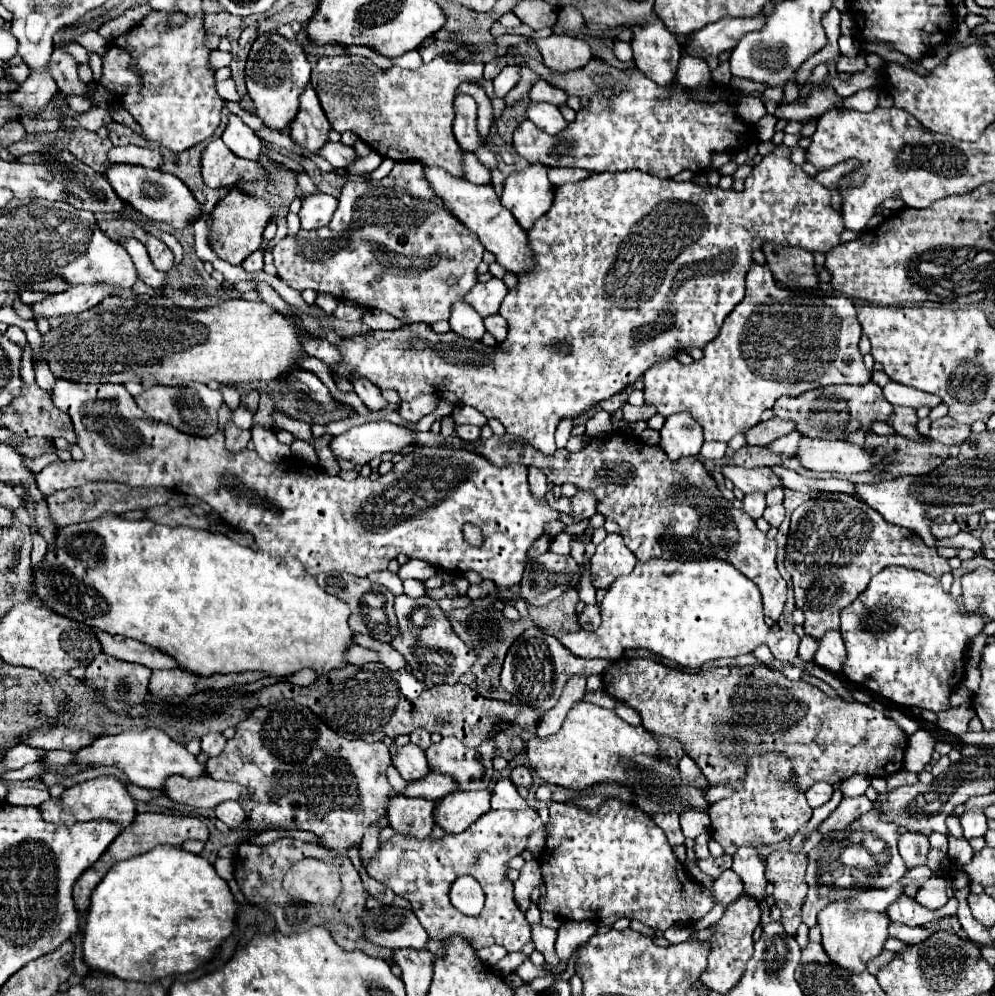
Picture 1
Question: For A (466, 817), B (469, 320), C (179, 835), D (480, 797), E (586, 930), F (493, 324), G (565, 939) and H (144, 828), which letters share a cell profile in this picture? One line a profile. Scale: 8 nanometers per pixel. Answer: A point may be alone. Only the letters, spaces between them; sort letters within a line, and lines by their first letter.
A D
B
C H
E G
F

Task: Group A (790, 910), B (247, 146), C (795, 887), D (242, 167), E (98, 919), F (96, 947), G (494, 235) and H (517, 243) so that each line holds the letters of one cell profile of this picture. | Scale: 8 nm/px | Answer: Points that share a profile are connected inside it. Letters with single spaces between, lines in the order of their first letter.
A C
B
D
E F
G H

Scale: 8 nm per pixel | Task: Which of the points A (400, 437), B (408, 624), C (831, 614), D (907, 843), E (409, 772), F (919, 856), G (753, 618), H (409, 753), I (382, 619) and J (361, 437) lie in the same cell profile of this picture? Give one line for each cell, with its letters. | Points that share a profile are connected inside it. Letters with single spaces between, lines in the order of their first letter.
A J
B
C
D F
E H
G
I

